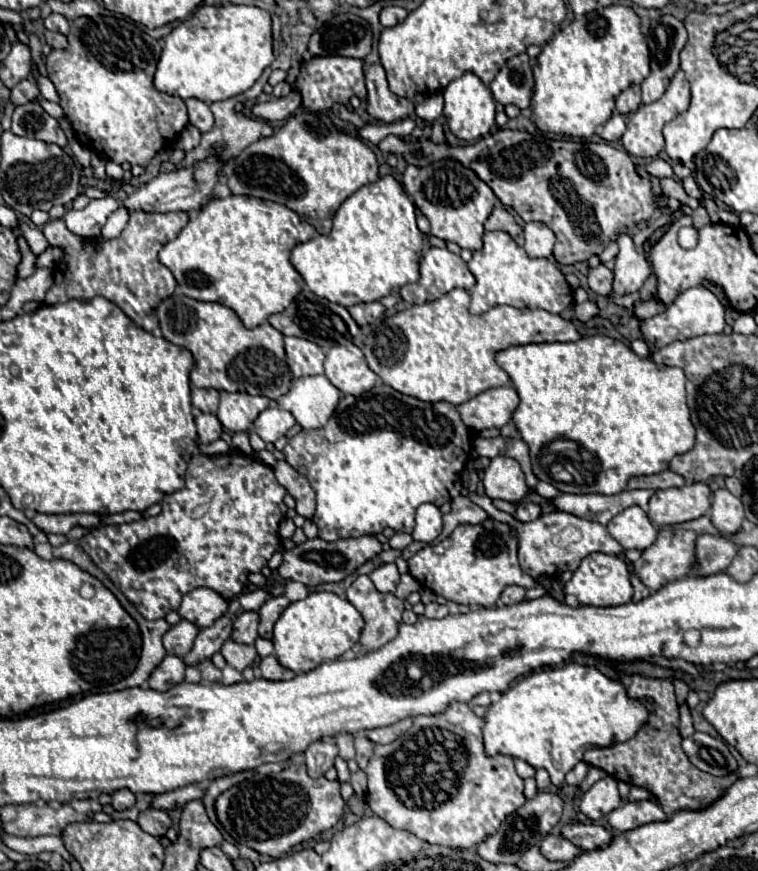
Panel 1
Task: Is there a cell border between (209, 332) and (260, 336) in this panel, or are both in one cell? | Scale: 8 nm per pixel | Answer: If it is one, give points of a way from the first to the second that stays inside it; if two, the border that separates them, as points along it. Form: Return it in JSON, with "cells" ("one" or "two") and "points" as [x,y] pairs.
{"cells":"one","points":[[222,330]]}

